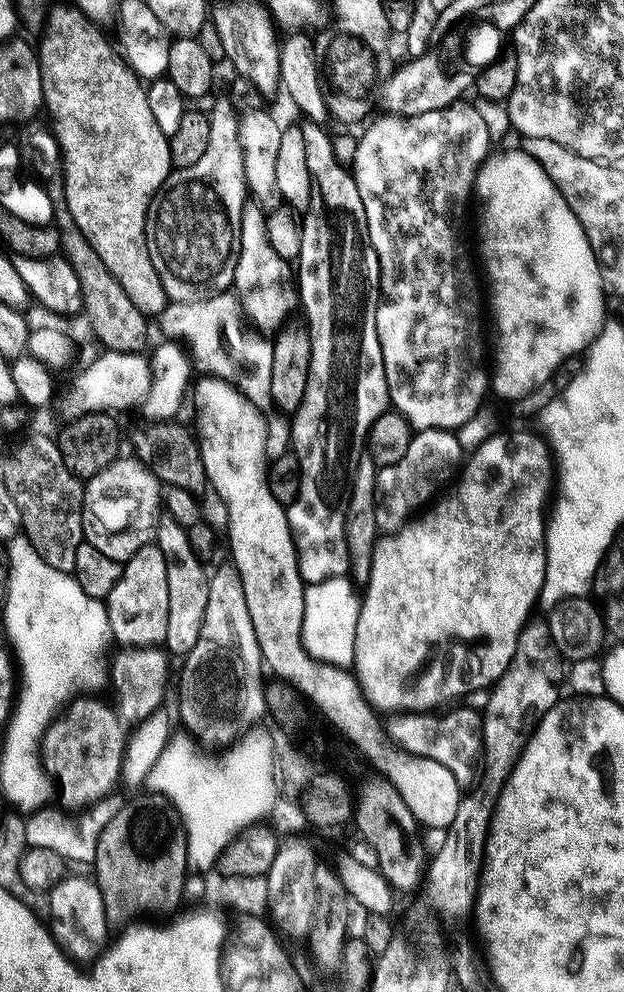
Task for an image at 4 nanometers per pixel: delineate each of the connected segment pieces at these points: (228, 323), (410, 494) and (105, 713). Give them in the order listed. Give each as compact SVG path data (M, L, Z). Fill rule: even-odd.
M231 291L222 292L219 296L212 296L208 300L202 302L182 302L181 304L167 303L161 310L158 323L160 328L165 332L165 337L171 338L173 341L179 342L190 353L191 363L194 365L195 371L200 374L210 376L223 375L222 365L234 366L234 383L257 408L268 410L273 407L271 398L271 354L272 343L267 335L261 334L255 327L246 325L246 315L240 297ZM192 324L197 324L196 336L200 340L196 340L196 336L192 333Z
M426 428L417 431L402 458L399 458L398 462L394 462L393 465L377 471L377 529L395 530L407 523L413 514L419 513L457 475L461 464L462 449L455 431L442 428Z
M96 698L89 700L92 700L89 704L69 703L63 715L49 725L42 741L42 763L58 781L59 803L68 810L78 810L102 799L120 780L126 728L124 732L124 724L116 717L114 709L99 704Z

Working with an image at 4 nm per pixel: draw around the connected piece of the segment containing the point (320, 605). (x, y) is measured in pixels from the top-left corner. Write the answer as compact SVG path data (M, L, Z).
M347 575L326 578L317 584L310 584L304 590L304 617L302 618L302 630L300 637L304 643L304 649L314 659L323 664L332 664L335 668L352 668L354 658L354 638L358 626L358 614L360 613L361 597L354 594L355 589Z

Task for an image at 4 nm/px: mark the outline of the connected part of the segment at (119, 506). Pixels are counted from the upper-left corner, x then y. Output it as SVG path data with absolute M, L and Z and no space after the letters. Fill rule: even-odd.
M113 459L106 470L87 477L82 488L82 519L87 543L108 558L127 562L138 550L153 543L162 515L162 483L145 461Z

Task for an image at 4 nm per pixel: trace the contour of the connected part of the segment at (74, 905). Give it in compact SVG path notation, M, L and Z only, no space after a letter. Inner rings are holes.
M65 875L46 896L46 912L52 915L50 931L57 944L73 961L95 961L104 951L110 929L103 912L102 894L94 879L84 876Z

